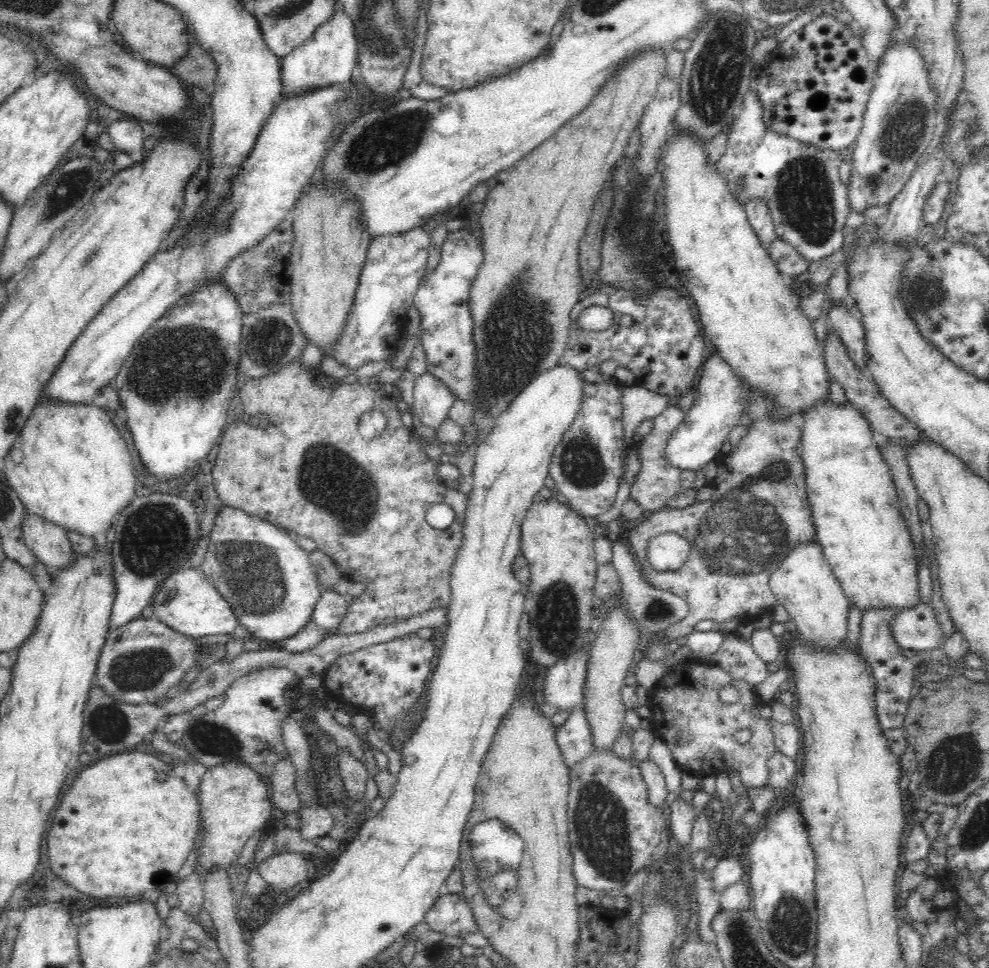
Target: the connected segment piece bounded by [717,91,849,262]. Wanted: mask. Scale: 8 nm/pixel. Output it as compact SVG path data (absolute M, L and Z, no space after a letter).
M751 91L746 95L742 110L735 117L728 134L726 151L718 161L718 172L726 179L734 198L743 205L752 198L765 200L777 236L791 244L806 260L816 262L836 252L844 242L844 222L848 216L849 200L847 187L842 185L838 173L842 158L839 157L840 153L832 149L820 150L814 145L800 143L788 135L768 131L760 119L761 114L762 105L758 101L758 95Z

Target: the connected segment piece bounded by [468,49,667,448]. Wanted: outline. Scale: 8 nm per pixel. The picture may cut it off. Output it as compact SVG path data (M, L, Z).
M654 49L651 51L644 51L638 53L633 59L625 62L605 83L604 86L598 91L598 94L590 101L590 104L582 111L579 112L572 120L563 124L548 140L539 144L532 152L529 152L516 163L512 168L499 172L495 177L487 180L488 194L483 200L483 206L478 213L478 221L481 228L481 242L482 247L482 264L478 268L478 274L474 276L468 296L470 297L469 311L472 315L472 341L474 341L474 358L476 360L477 374L479 377L480 387L477 389L477 394L469 401L472 404L473 410L471 420L472 425L477 433L474 447L477 448L486 440L486 436L492 432L492 428L496 426L496 419L500 416L502 411L510 406L512 400L525 388L526 384L534 380L534 377L539 376L546 370L554 369L559 365L561 356L567 347L569 339L569 332L571 328L571 310L574 305L579 301L580 294L580 265L579 265L579 244L584 236L584 230L588 226L588 220L592 216L592 208L594 202L598 198L598 192L604 188L604 182L610 176L610 170L625 156L626 142L632 134L632 130L639 126L641 116L644 109L652 102L656 94L656 86L658 80L662 78L662 74L666 70L666 57L664 54L666 49Z

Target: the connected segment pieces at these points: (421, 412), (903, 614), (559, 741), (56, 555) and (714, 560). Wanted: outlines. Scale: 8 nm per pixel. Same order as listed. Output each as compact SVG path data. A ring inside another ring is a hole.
M432 374L418 376L414 382L414 416L424 427L436 432L446 422L456 397L438 378Z
M926 603L898 610L889 627L894 641L902 650L922 652L942 649L946 639L933 608Z
M575 706L568 719L554 729L554 742L558 745L568 770L593 751L592 733L582 707Z
M26 513L22 521L22 538L35 559L49 572L68 568L75 561L76 553L70 547L66 531L54 523Z
M760 396L750 404L745 416L744 423L750 422L752 426L740 444L724 456L718 475L710 483L714 489L714 496L710 500L695 501L692 506L680 510L666 507L645 514L633 526L625 529L622 536L649 584L662 595L670 591L682 597L688 605L688 614L664 630L663 634L669 642L686 639L687 634L694 631L694 625L700 620L714 620L720 624L728 618L736 618L741 624L751 622L761 612L769 614L777 604L776 597L769 587L770 575L796 544L808 540L817 542L804 486L804 463L799 450L802 437L800 428L796 428L790 416L780 419L780 422L764 416L764 402ZM664 533L676 533L688 539L690 543L688 558L678 570L658 571L653 568L647 557L650 539Z

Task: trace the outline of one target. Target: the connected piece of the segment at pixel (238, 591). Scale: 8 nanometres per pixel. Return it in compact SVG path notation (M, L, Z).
M223 505L213 519L210 544L201 569L210 584L229 602L241 624L241 631L258 640L276 642L287 640L306 626L321 593L334 591L344 572L325 551L309 554L296 543L295 536L263 518L252 516L240 509Z

